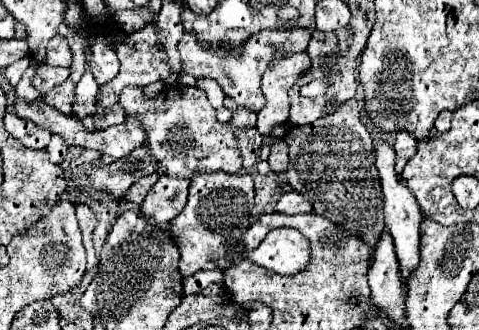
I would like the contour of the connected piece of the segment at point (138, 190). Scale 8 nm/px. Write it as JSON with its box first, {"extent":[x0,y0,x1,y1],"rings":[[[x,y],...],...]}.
{"extent":[126,173,158,203],"rings":[[[152,173],[152,175],[146,175],[146,177],[142,177],[142,179],[138,179],[138,183],[134,183],[134,187],[130,187],[130,191],[126,191],[126,199],[128,201],[132,201],[132,203],[142,203],[144,201],[144,197],[146,197],[146,193],[150,191],[150,187],[158,181],[158,173]]]}

